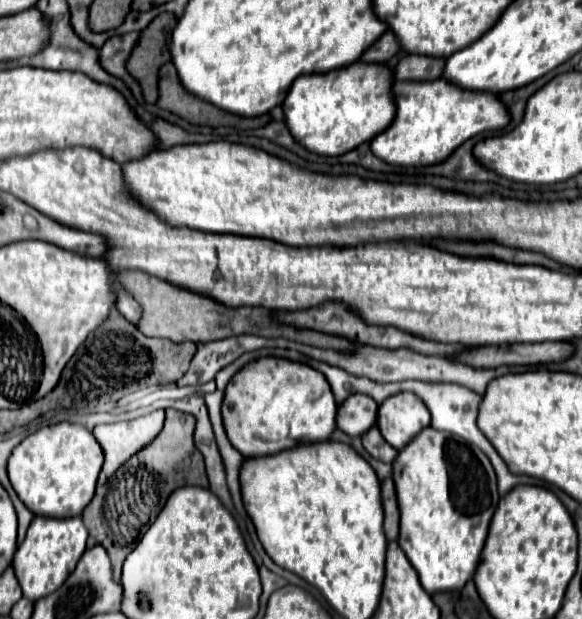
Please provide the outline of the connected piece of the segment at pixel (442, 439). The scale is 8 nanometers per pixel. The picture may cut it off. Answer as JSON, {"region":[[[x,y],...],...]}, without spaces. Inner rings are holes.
{"region":[[[423,428],[393,460],[399,502],[399,546],[419,574],[425,592],[463,588],[475,574],[489,520],[497,508],[497,480],[489,458],[461,436]]]}

